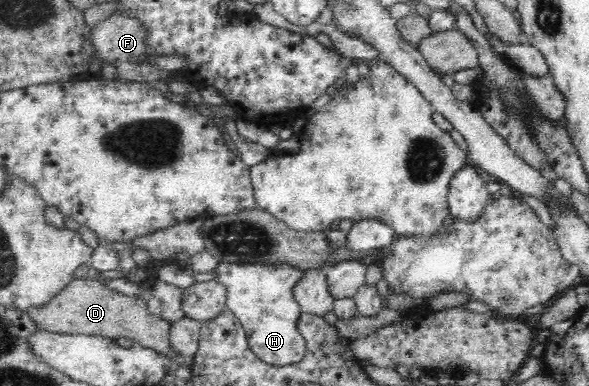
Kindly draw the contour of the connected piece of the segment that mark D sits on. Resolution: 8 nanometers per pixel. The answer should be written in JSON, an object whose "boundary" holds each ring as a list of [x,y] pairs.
{"boundary":[[[75,278],[47,305],[29,308],[27,312],[40,329],[55,333],[83,333],[113,340],[127,338],[157,353],[169,354],[172,323],[149,314],[147,304],[143,300],[117,292],[97,279]]]}

